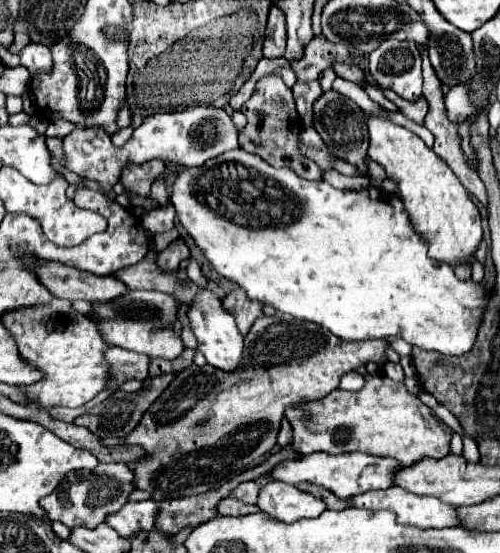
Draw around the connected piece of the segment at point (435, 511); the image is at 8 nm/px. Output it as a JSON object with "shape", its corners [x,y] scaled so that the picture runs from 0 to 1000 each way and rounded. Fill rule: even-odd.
{"shape":[[[800,881],[764,888],[732,888],[696,902],[704,917],[760,924],[776,920],[792,928],[792,942],[804,949],[860,957],[860,953],[908,953],[916,949],[904,913],[884,910],[872,899],[840,899]]]}

